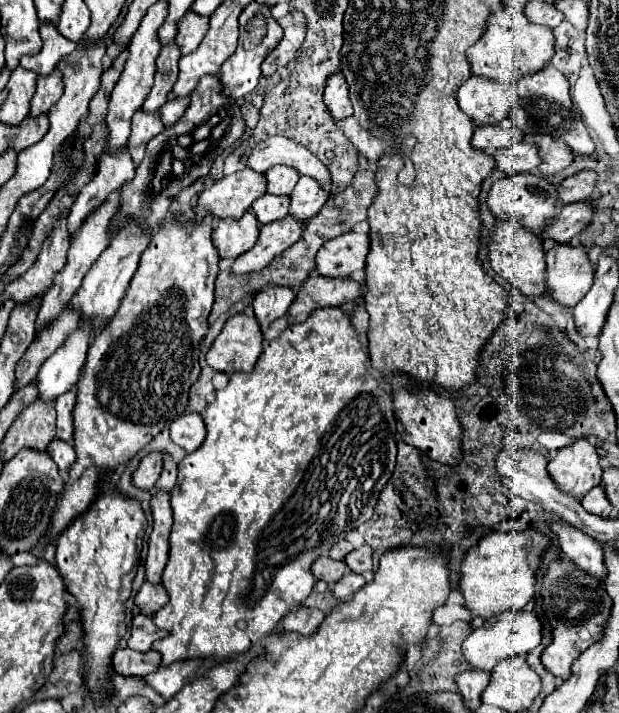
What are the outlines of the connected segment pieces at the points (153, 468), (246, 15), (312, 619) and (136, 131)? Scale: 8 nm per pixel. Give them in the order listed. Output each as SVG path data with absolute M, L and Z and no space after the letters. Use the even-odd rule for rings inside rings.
M152 451L140 461L138 469L132 475L132 481L134 481L136 487L152 491L160 473L162 473L162 469L164 469L164 453L162 451Z
M252 1L242 13L240 13L240 39L238 39L238 49L236 49L236 53L222 65L222 71L220 71L220 87L222 87L222 93L226 95L226 97L232 97L232 99L242 99L244 95L248 95L254 87L256 87L256 83L258 83L258 79L260 79L260 65L262 65L262 61L266 59L266 55L276 47L276 43L278 43L278 39L280 39L280 25L270 17L270 9L268 7L264 7L264 5L260 5L260 3L256 3L256 1ZM256 15L264 15L266 17L266 35L262 37L262 41L258 41L258 43L252 43L252 41L246 41L246 27L248 27L248 23L256 17Z
M302 605L296 611L290 611L282 619L282 627L286 631L296 631L300 635L312 635L322 623L322 619L324 619L324 613L320 609L310 609Z
M138 111L134 117L132 117L132 135L128 139L128 153L132 157L132 163L138 167L142 157L144 157L144 149L146 149L146 143L158 135L160 131L164 131L164 125L160 121L160 115L154 113L154 115L148 115L144 111Z

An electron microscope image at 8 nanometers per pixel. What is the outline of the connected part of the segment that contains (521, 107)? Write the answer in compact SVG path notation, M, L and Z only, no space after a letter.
M546 67L534 75L524 77L518 83L518 103L512 109L512 123L522 131L526 141L534 141L536 135L554 135L554 139L564 141L576 155L590 155L594 153L596 145L588 133L588 127L582 123L580 115L576 113L570 93L568 93L568 79L556 71L554 67Z

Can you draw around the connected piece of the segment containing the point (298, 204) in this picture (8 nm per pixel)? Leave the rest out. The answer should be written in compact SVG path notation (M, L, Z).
M300 177L298 185L292 191L290 201L290 215L302 221L312 219L312 215L318 215L320 207L324 207L330 199L330 191L322 191L320 183L312 177Z

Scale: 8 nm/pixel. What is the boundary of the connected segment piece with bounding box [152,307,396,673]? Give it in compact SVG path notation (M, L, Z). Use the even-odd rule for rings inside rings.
M324 307L314 309L304 323L290 325L280 337L272 341L264 341L264 353L260 355L256 369L250 373L232 373L228 385L222 391L216 391L214 403L208 405L204 413L204 423L208 429L206 441L200 449L188 453L178 463L178 483L172 491L172 511L174 523L170 531L170 559L162 573L162 585L170 597L170 601L154 615L154 623L158 629L166 631L166 637L152 643L152 649L162 655L162 665L172 665L174 661L190 661L202 659L200 673L206 673L212 665L230 661L252 647L256 647L268 633L274 631L278 621L294 607L300 605L316 583L312 575L312 563L318 557L328 555L330 547L344 539L352 529L366 523L374 515L374 507L378 503L380 491L384 483L392 477L396 465L396 419L394 419L394 403L392 395L380 387L368 373L368 353L362 349L358 341L358 331L354 329L348 313L342 307Z

